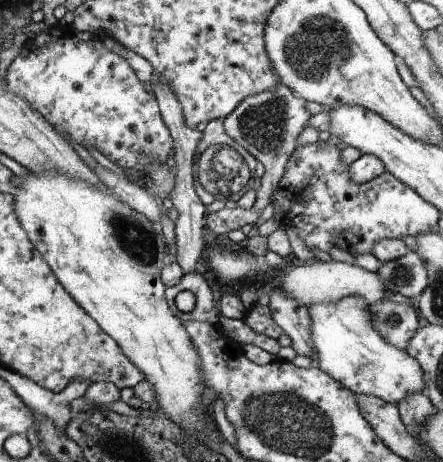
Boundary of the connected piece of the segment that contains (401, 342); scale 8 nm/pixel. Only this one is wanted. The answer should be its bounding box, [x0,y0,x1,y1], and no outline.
[372,299,420,350]

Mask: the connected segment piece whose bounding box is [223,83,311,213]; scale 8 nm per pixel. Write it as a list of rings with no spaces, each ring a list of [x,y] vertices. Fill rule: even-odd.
[[[282,83],[276,86],[276,90],[272,88],[262,94],[244,98],[235,112],[223,120],[226,134],[244,148],[255,161],[260,161],[266,166],[266,176],[262,178],[262,186],[256,192],[256,202],[253,206],[256,212],[262,213],[271,203],[270,196],[276,190],[276,182],[280,182],[280,178],[283,177],[288,160],[297,150],[296,140],[310,118],[305,102],[301,98],[296,98],[291,88]]]

